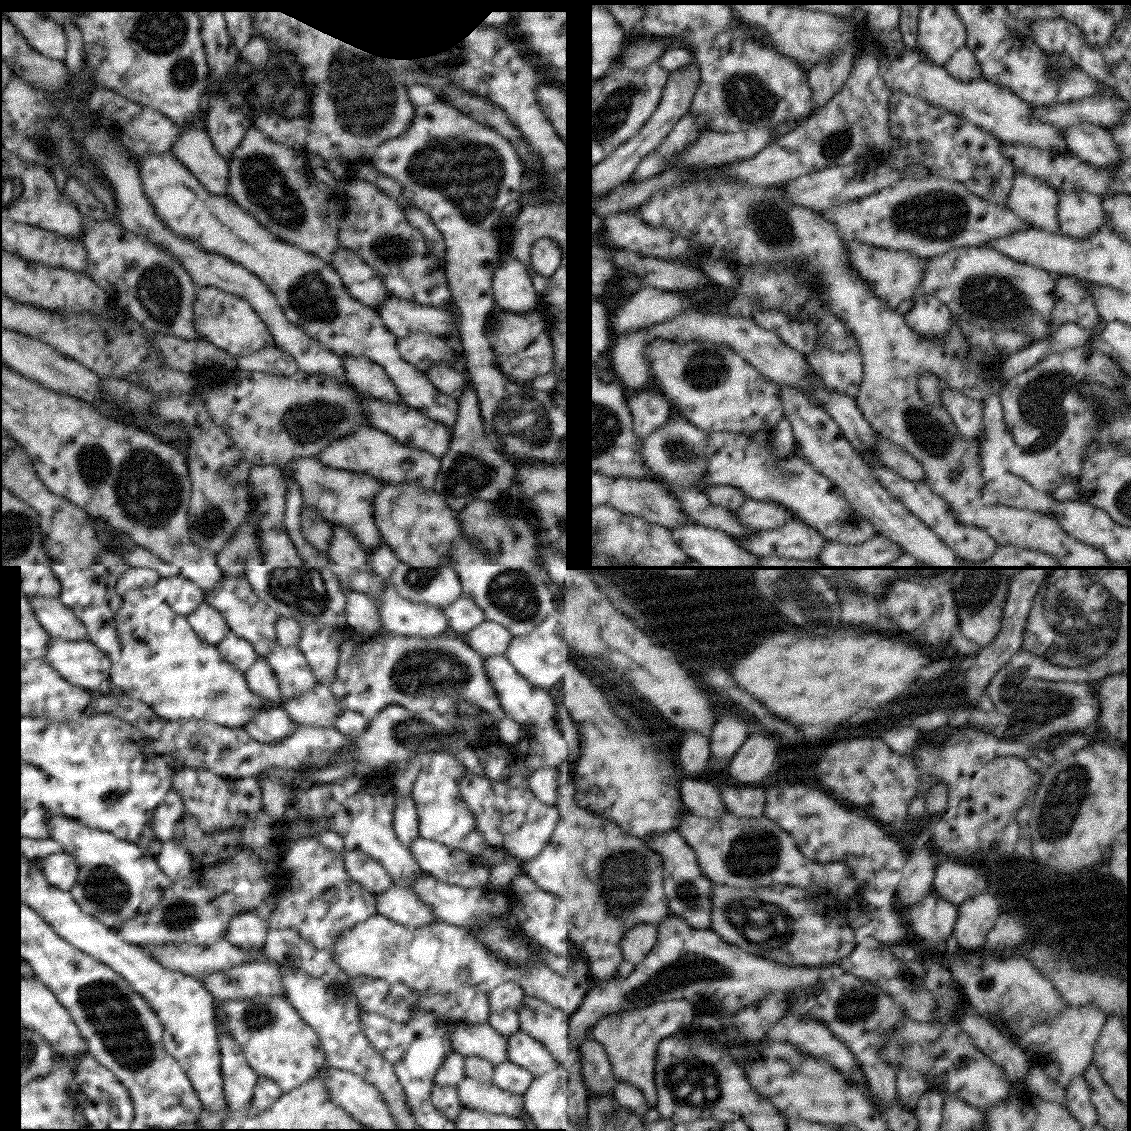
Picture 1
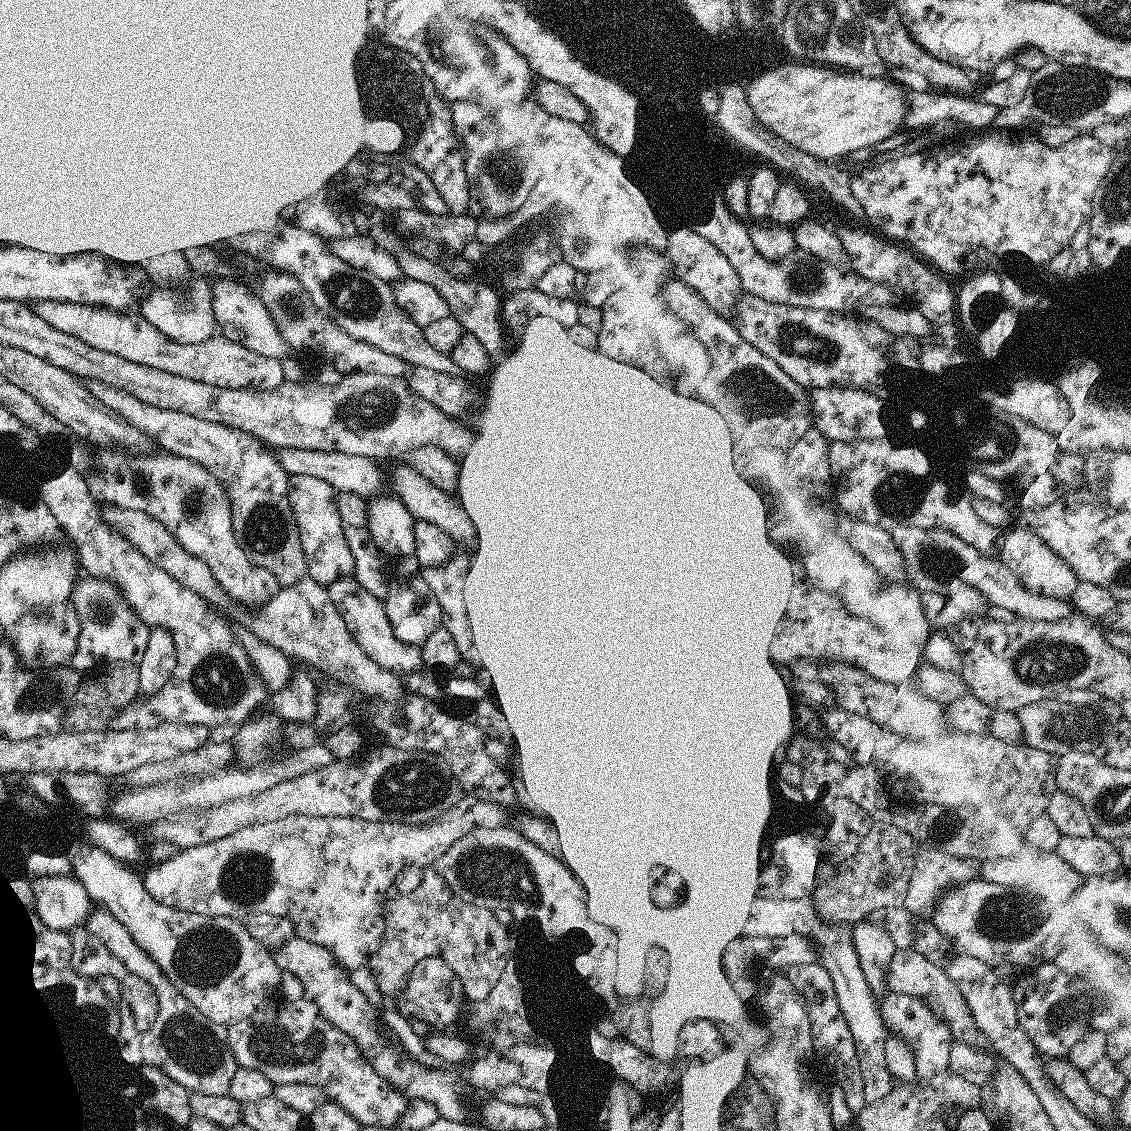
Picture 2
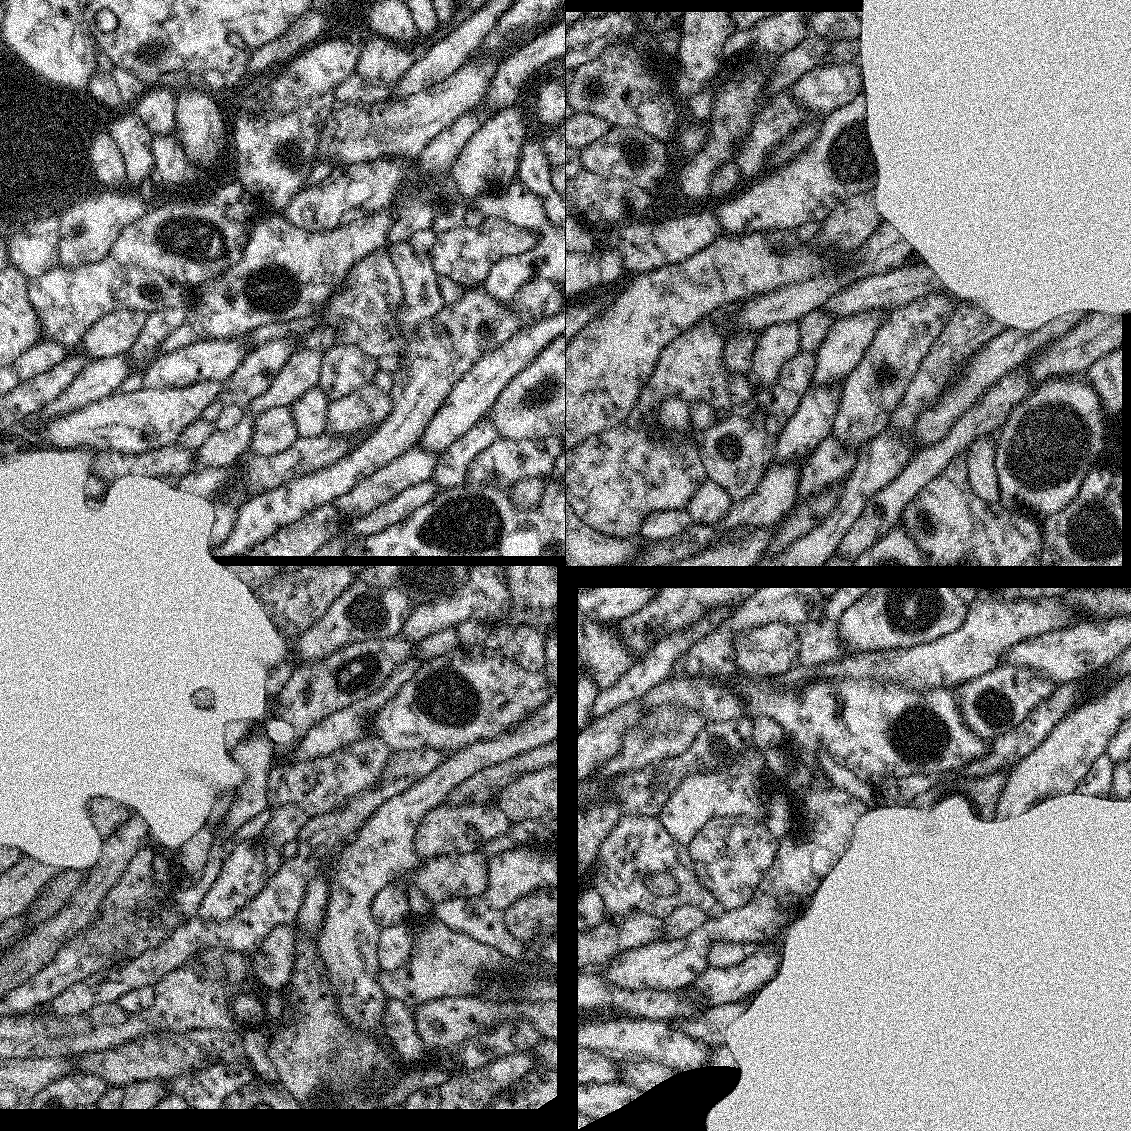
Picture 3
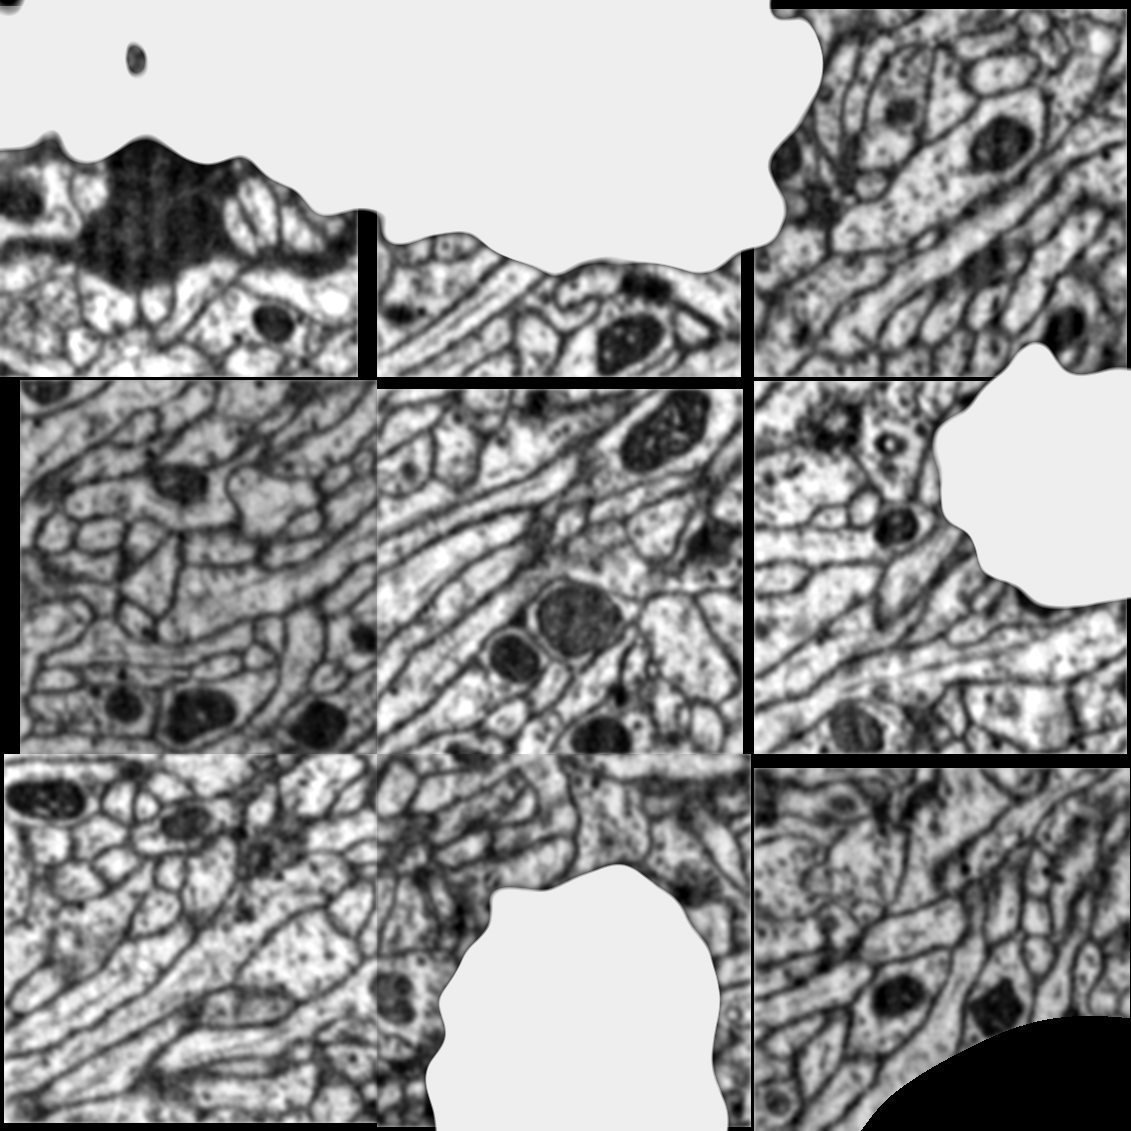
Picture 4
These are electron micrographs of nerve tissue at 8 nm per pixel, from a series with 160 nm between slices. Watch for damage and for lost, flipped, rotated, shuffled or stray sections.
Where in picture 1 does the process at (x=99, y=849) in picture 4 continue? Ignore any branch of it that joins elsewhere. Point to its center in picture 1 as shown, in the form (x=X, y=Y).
(x=480, y=1041)

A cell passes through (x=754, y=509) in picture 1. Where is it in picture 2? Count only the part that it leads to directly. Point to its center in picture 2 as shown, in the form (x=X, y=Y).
(x=305, y=1098)

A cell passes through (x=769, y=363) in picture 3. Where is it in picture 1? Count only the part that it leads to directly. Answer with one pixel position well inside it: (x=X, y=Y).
(x=346, y=553)

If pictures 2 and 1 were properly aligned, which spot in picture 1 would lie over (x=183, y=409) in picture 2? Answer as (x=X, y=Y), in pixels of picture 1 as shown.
(x=135, y=396)

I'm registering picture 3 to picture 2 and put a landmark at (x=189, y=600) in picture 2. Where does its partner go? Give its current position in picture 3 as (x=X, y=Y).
(x=958, y=444)

